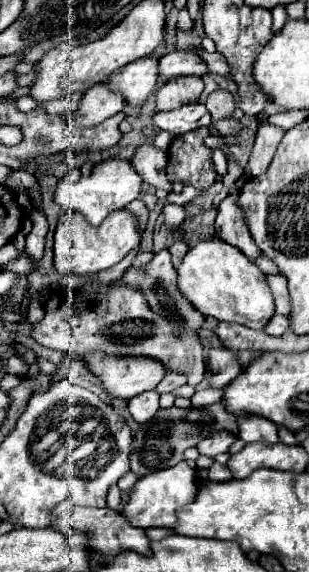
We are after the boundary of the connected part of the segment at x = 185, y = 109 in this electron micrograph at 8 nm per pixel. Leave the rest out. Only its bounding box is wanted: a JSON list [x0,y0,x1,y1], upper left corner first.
[154,104,218,136]

